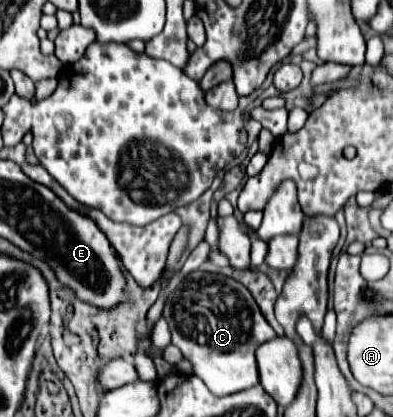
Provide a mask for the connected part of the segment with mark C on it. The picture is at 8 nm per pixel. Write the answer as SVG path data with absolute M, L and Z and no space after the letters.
M194 270L182 282L176 280L170 286L162 316L172 332L172 344L182 350L192 364L192 372L212 394L228 396L258 384L254 352L262 342L276 338L276 332L260 314L256 300L244 284L216 276L224 274Z

